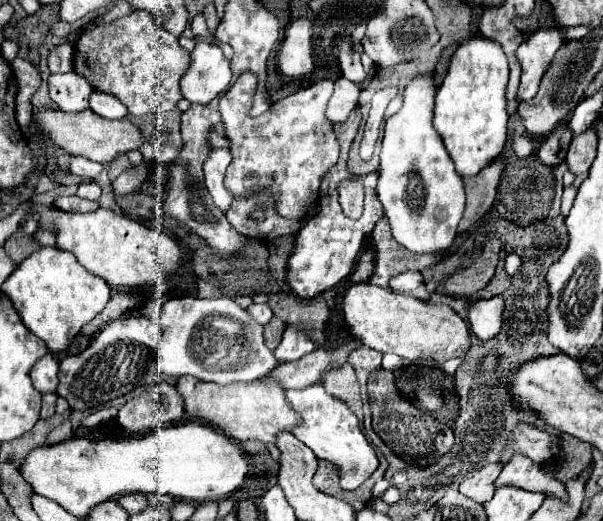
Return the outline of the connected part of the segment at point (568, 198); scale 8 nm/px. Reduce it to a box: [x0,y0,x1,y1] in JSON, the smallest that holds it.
[561,185,577,217]

